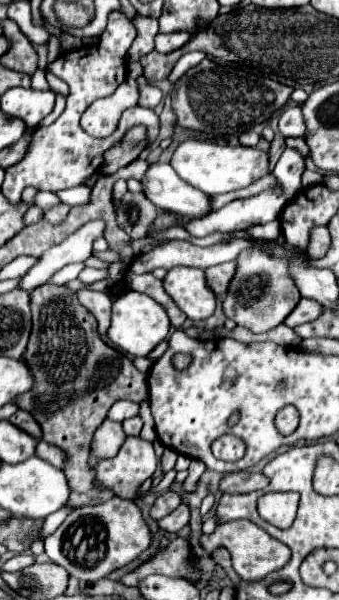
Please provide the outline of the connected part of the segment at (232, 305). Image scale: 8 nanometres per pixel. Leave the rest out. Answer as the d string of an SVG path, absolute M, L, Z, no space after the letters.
M254 248L244 250L238 256L238 270L234 280L230 282L226 298L222 300L222 308L226 318L234 320L238 326L244 326L252 332L268 332L284 322L298 300L300 292L288 276L288 266L284 264L284 260L276 260L268 256L262 248Z

